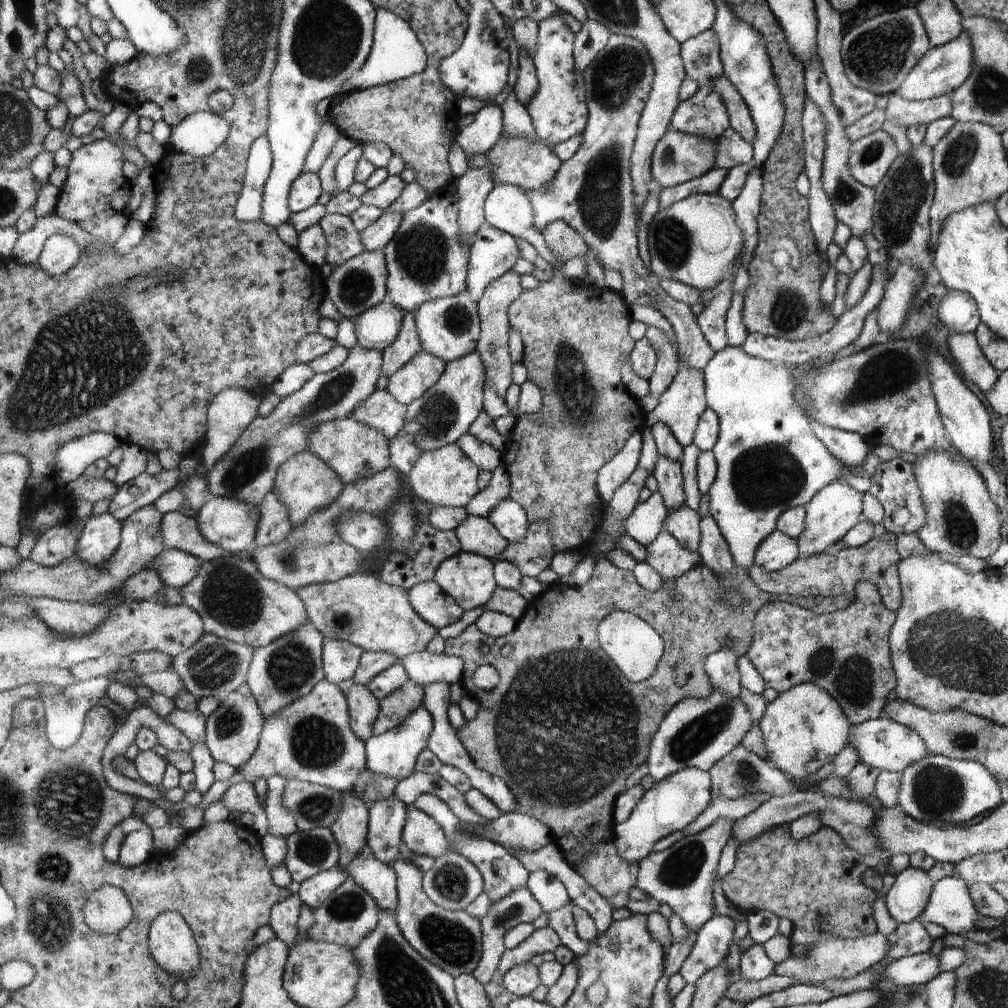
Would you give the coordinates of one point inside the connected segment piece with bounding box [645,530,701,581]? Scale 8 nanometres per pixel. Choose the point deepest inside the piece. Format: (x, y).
(666, 555)

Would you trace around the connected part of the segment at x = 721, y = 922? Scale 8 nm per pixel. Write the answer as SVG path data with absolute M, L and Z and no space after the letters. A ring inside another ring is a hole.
M717 915L696 931L691 955L680 971L686 983L694 985L705 972L723 961L730 946L734 924L725 916Z

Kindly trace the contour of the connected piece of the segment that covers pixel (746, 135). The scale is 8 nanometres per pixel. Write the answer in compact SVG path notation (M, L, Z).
M723 76L710 80L710 83L718 90L726 105L731 128L743 138L743 141L752 146L756 129L749 108L742 102L737 90Z

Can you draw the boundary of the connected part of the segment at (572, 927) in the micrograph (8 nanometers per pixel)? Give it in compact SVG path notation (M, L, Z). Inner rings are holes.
M570 900L566 906L560 907L557 911L550 914L549 927L559 934L562 944L569 948L577 957L587 953L591 943L583 941L576 932L576 923L573 910L575 904Z

